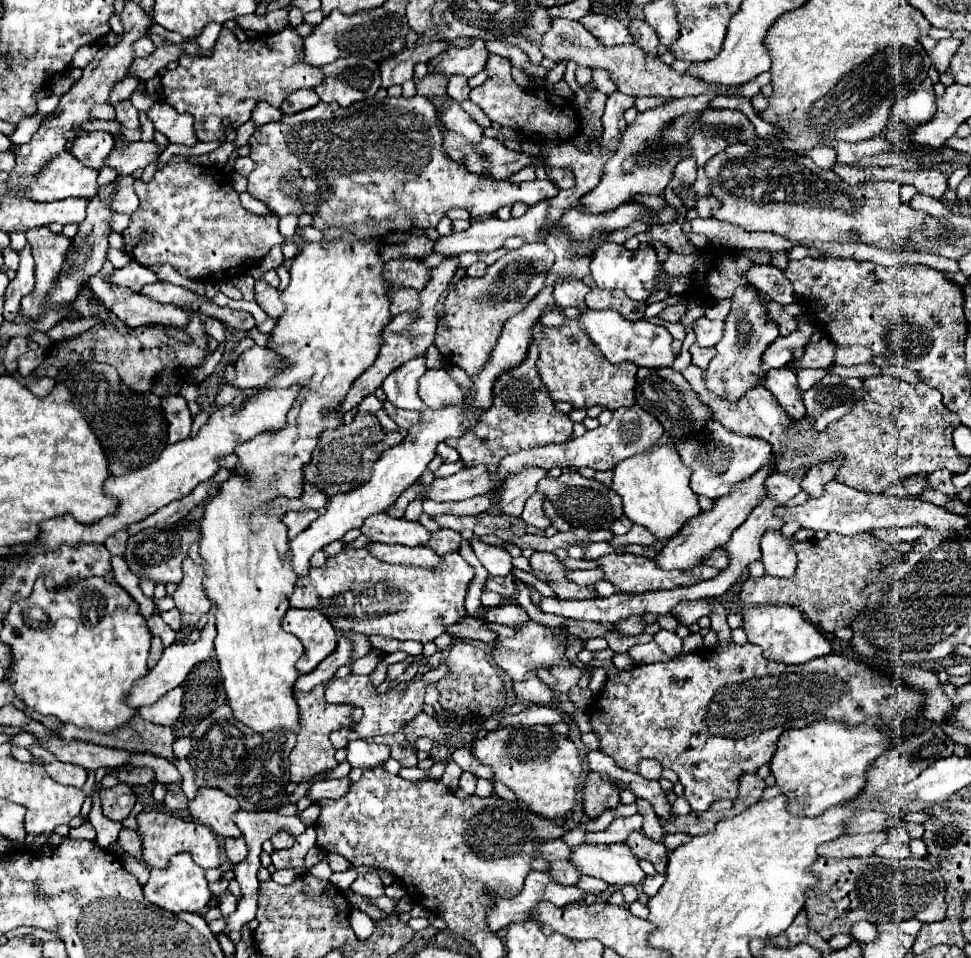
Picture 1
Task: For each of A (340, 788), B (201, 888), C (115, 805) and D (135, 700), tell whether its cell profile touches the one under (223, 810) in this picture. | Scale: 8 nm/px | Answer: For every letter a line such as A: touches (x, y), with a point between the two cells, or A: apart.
A: apart
B: apart
C: apart
D: apart

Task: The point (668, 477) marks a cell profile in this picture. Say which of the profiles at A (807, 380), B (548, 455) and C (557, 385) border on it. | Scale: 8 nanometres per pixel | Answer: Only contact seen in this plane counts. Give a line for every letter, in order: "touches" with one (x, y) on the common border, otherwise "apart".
A: apart
B: touches (632, 456)
C: apart

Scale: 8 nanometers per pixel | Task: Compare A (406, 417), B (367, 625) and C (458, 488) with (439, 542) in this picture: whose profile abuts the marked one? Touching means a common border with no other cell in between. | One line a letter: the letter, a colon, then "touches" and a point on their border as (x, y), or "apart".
A: apart
B: touches (449, 552)
C: apart

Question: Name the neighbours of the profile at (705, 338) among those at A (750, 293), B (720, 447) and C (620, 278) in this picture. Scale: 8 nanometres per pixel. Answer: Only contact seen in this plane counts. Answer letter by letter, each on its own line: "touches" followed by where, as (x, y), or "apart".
A: touches (722, 333)
B: apart
C: apart

